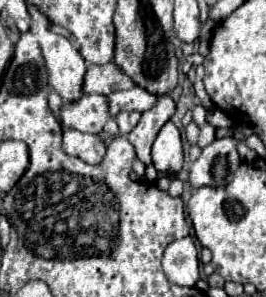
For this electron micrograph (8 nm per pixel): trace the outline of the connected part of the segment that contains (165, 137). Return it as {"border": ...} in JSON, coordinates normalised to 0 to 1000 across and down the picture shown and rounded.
{"border":[[[647,407],[602,434],[571,488],[571,549],[602,582],[669,582],[684,569],[684,468]]]}

